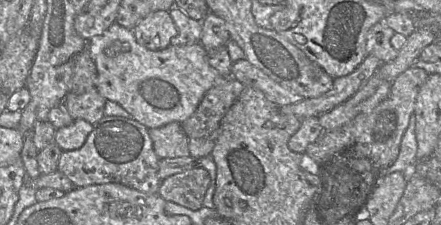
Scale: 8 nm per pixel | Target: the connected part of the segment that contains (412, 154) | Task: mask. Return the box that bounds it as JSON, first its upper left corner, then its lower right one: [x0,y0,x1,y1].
[383,114,418,182]

